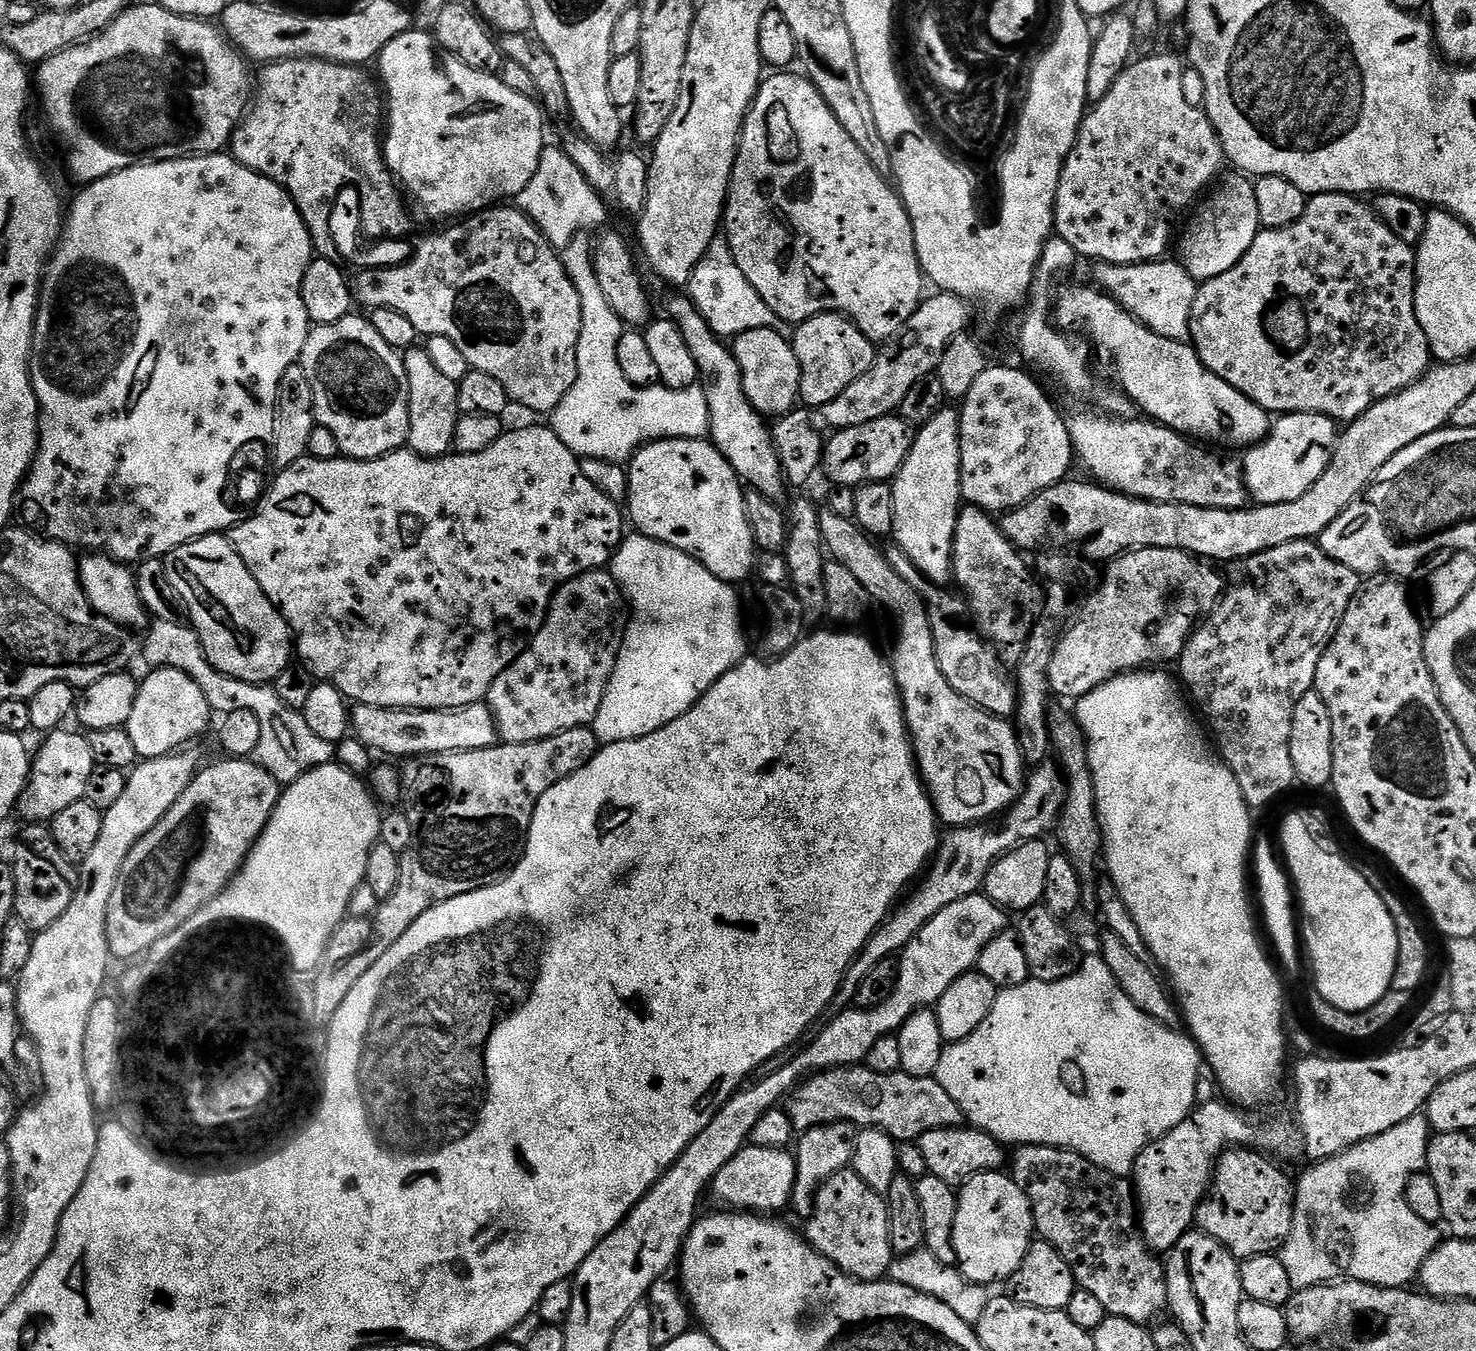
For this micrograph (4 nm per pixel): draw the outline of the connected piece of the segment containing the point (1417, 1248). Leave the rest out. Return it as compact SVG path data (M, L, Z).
M1417 1114L1406 1118L1406 1122L1398 1122L1386 1134L1378 1134L1374 1138L1366 1138L1354 1146L1350 1146L1344 1152L1339 1152L1337 1156L1330 1156L1327 1160L1321 1160L1313 1163L1309 1172L1304 1172L1294 1184L1294 1203L1292 1206L1292 1229L1290 1234L1281 1243L1278 1250L1280 1261L1289 1275L1290 1284L1293 1291L1298 1289L1308 1289L1310 1286L1320 1284L1335 1283L1337 1280L1357 1280L1373 1284L1379 1288L1408 1288L1409 1285L1417 1279L1420 1268L1426 1262L1428 1255L1434 1251L1437 1244L1441 1243L1442 1236L1436 1233L1437 1229L1430 1222L1422 1222L1414 1210L1410 1210L1409 1204L1406 1203L1406 1182L1414 1174L1425 1171L1428 1167L1428 1141L1432 1139L1434 1129L1428 1123L1427 1115Z

